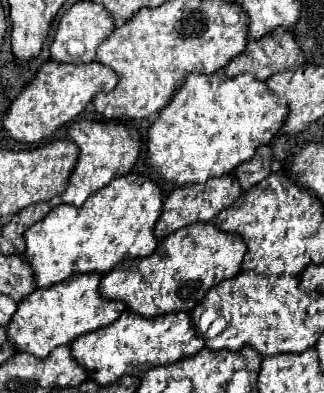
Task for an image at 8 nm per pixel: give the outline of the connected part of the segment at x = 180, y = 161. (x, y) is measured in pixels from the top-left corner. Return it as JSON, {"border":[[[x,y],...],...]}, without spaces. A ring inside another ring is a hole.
{"border":[[[223,72],[211,76],[189,74],[175,98],[159,112],[159,118],[147,132],[147,164],[159,174],[159,178],[167,182],[175,182],[179,186],[203,184],[209,178],[227,174],[239,164],[251,160],[259,146],[271,144],[281,132],[287,114],[287,102],[273,94],[267,84],[259,82],[251,72],[235,78],[227,78]]]}

